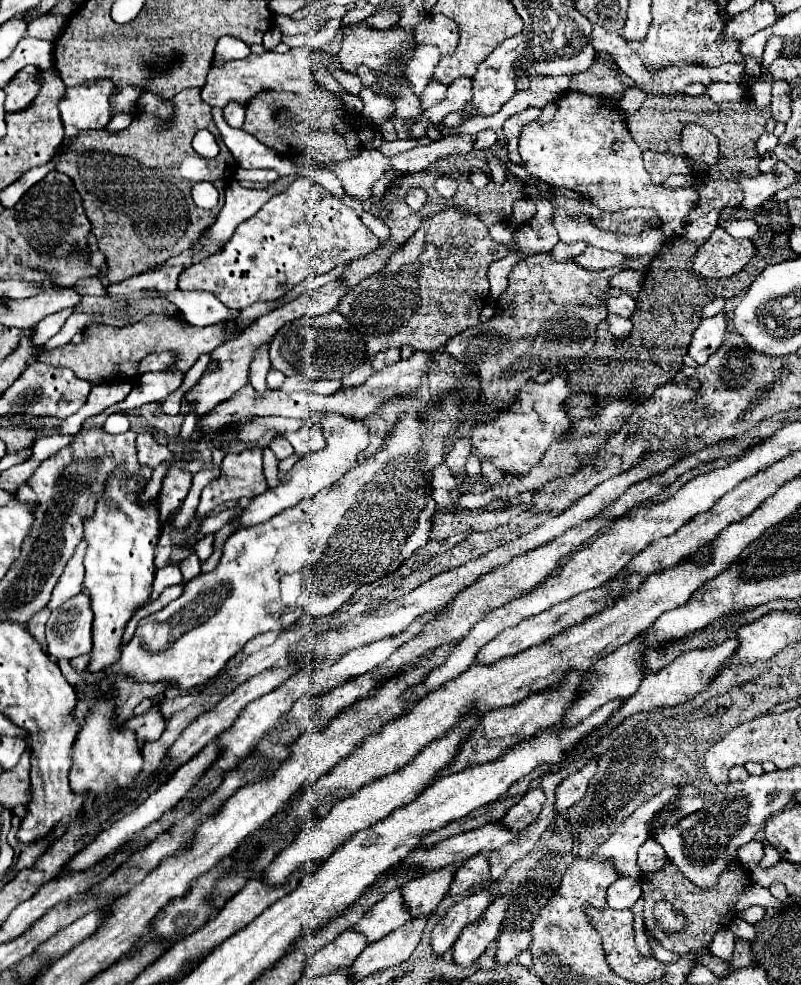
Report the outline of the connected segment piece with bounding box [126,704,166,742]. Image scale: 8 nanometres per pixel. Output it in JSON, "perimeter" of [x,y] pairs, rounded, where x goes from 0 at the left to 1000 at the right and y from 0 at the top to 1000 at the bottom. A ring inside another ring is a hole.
{"perimeter":[[[192,715],[185,723],[175,725],[175,727],[165,727],[160,733],[157,733],[160,739],[165,739],[172,747],[172,751],[197,751],[200,745],[205,743],[207,739],[207,733],[205,733],[205,727],[200,723],[200,715]]]}

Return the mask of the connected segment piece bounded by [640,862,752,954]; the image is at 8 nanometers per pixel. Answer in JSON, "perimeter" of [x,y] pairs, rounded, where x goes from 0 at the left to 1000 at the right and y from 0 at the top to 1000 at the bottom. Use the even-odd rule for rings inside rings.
{"perimeter":[[[831,875],[831,879],[824,885],[816,887],[801,887],[801,912],[806,914],[804,920],[804,932],[806,932],[806,942],[811,948],[816,948],[816,952],[836,966],[841,969],[869,969],[876,962],[884,962],[891,948],[899,942],[906,942],[909,936],[919,930],[916,918],[921,916],[924,908],[939,897],[936,893],[936,885],[926,879],[926,877],[914,877],[914,881],[909,881],[909,885],[901,885],[901,889],[896,891],[896,897],[881,906],[876,906],[876,902],[871,902],[869,897],[861,897],[861,893],[856,893],[856,889],[851,889],[851,885],[846,885],[846,881],[841,881],[841,877]],[[819,916],[836,916],[841,920],[841,924],[851,924],[859,938],[851,942],[851,946],[844,948],[831,948],[829,944],[824,944],[824,940],[819,938],[819,932],[814,928]],[[881,958],[881,960],[879,960]]]}

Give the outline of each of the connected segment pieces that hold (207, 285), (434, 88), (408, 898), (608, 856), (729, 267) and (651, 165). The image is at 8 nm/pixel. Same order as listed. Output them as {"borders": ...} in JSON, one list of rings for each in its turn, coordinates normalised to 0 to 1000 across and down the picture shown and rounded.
{"borders":[[[[370,181],[355,195],[337,199],[337,203],[307,225],[297,227],[277,256],[260,264],[232,272],[225,278],[225,294],[260,294],[282,313],[305,315],[317,307],[347,305],[367,290],[392,282],[392,264],[404,278],[404,264],[409,268],[429,268],[447,264],[474,250],[447,217],[407,191],[387,181]]],[[[539,81],[539,83],[534,83],[534,87],[532,87],[529,95],[527,95],[527,108],[537,110],[537,108],[547,106],[549,102],[554,102],[554,97],[557,97],[557,87]]],[[[564,877],[564,879],[557,879],[547,885],[522,889],[499,902],[507,924],[512,926],[514,932],[537,930],[544,924],[549,914],[559,908],[569,879],[572,877]]],[[[829,800],[821,808],[816,808],[816,810],[811,810],[806,816],[801,816],[801,818],[797,818],[769,843],[767,843],[767,847],[747,861],[747,865],[744,865],[744,873],[759,873],[762,877],[767,877],[767,881],[772,883],[772,887],[774,889],[782,889],[782,891],[797,891],[799,889],[799,879],[794,877],[794,865],[797,865],[797,861],[811,851],[811,845],[814,845],[814,837],[816,837],[816,832],[819,832],[819,828],[824,826],[824,822],[831,818],[831,816],[836,816],[839,812],[844,812],[849,808],[849,800]]],[[[894,231],[886,242],[871,252],[864,266],[864,278],[874,282],[904,282],[921,278],[941,260],[939,244],[914,242],[904,231]]],[[[814,152],[804,154],[804,169],[811,177],[814,185],[826,187],[836,177],[856,177],[864,179],[864,171],[856,166],[856,160],[841,156],[819,156]]]]}

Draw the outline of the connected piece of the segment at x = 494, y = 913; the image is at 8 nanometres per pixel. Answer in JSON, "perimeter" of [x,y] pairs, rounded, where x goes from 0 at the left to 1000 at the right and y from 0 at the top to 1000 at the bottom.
{"perimeter":[[[637,910],[619,912],[614,916],[614,920],[607,922],[607,926],[594,936],[589,936],[587,940],[582,940],[574,946],[572,954],[564,960],[569,979],[589,981],[594,977],[594,973],[599,969],[604,969],[607,960],[619,954],[624,940],[632,934],[632,926],[634,926],[637,918],[639,918]]]}

